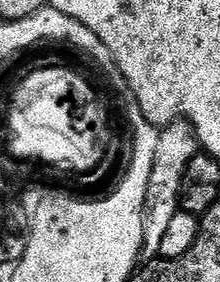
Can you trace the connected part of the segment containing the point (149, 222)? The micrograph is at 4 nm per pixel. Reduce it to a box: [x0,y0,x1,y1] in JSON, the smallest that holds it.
[143,120,201,262]

